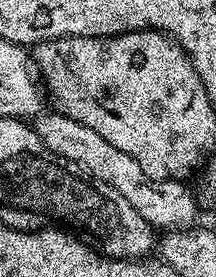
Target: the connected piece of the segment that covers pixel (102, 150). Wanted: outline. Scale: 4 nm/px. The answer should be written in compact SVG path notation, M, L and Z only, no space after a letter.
M45 112L36 119L35 129L37 135L45 141L46 148L84 172L94 183L115 188L115 192L119 192L119 196L123 196L123 200L127 200L127 204L131 204L131 208L135 208L135 212L139 212L139 216L143 216L143 220L147 220L150 226L158 231L184 231L196 223L193 221L197 218L197 202L193 199L192 192L185 187L188 185L184 181L176 178L151 180L143 172L143 168L139 168L139 164L135 160L131 160L131 156L127 156L127 152L119 152L119 148L115 148L115 144L107 144L107 140L103 140L103 136L99 136L99 132L95 132L95 128L87 128L87 124L79 124L79 120L71 120L66 114L60 112L54 112L54 114Z

